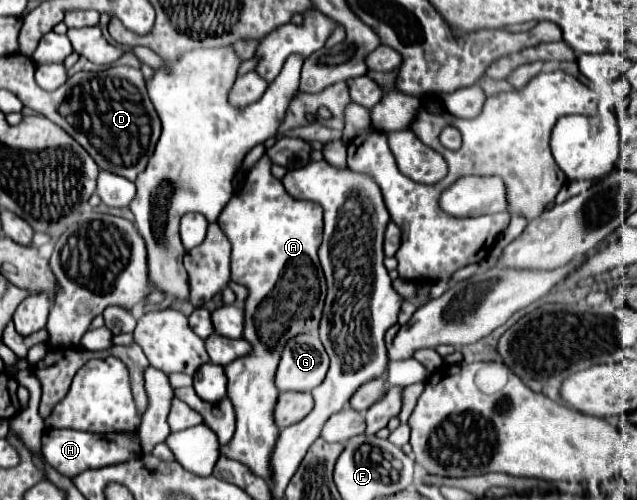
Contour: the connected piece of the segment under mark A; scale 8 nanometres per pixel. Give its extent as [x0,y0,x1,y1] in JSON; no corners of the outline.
[217,156,325,482]

